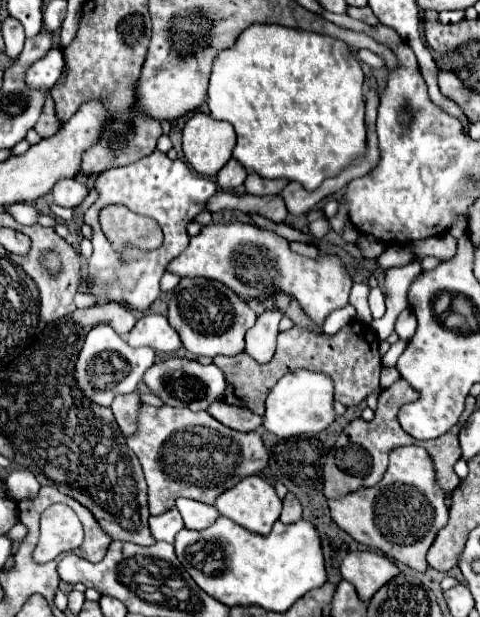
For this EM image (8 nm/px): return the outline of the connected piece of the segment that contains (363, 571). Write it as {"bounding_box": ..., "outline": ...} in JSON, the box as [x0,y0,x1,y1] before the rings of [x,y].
{"bounding_box":[339,551,399,601],"outline":[[[375,551],[349,553],[341,561],[339,571],[341,577],[357,589],[361,601],[371,599],[371,595],[375,595],[375,591],[383,587],[383,583],[391,581],[399,573],[397,565],[391,559]]]}

